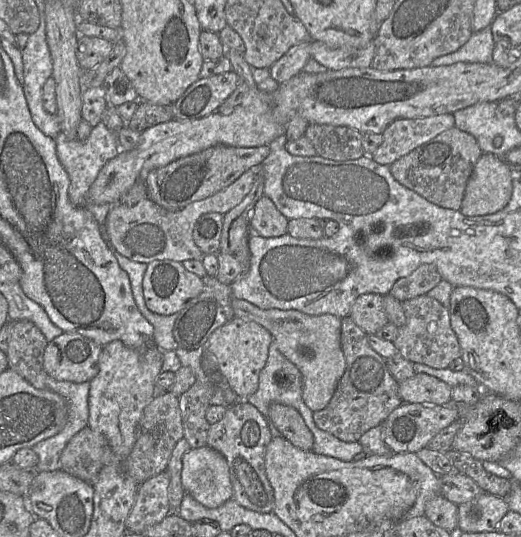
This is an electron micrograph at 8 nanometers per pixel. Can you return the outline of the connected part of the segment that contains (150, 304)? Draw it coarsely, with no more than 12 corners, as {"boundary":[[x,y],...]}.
{"boundary":[[178,261],[147,264],[147,308],[179,313],[204,279]]}

